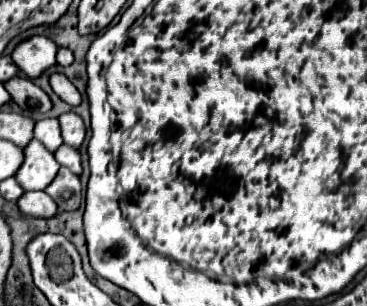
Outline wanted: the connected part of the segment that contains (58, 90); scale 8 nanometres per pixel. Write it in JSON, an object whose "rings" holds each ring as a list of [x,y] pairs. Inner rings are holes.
{"rings":[[[54,73],[52,77],[50,77],[50,85],[52,85],[52,89],[54,89],[54,93],[62,99],[62,101],[66,101],[68,105],[72,105],[72,107],[76,107],[76,105],[80,105],[80,101],[82,101],[82,95],[80,95],[80,91],[64,77],[64,75],[60,75],[60,73]]]}

